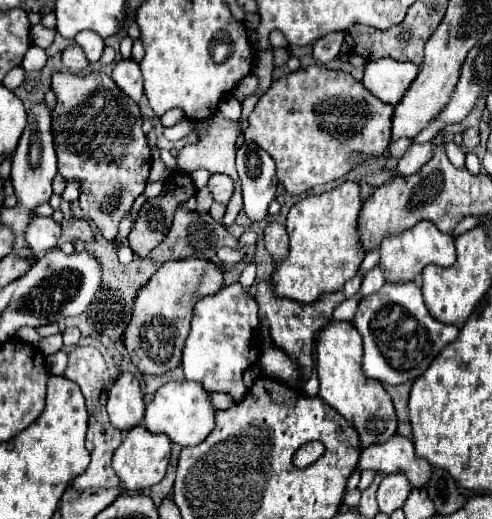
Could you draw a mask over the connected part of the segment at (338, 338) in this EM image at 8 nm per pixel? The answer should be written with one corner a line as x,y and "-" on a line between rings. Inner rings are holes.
332,323
322,329
320,341
318,341
318,377
320,377
320,397
330,407
334,407
348,423
352,423
352,427
356,427
362,447
384,443
386,439
390,439
396,433
398,419
394,413
392,399
386,393
386,389
382,387
382,383
378,383
376,379
366,379
366,375
362,371
362,337
352,323

